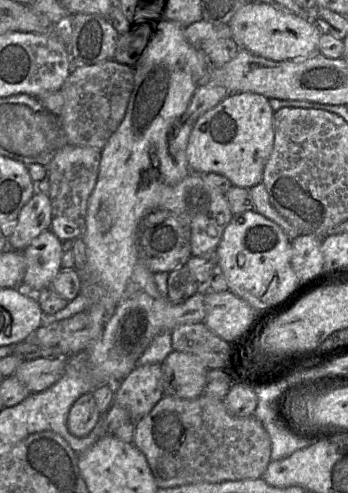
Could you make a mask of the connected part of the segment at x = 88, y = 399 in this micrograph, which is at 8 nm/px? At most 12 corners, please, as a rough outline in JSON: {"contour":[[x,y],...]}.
{"contour":[[94,394],[72,404],[68,430],[87,436],[101,415]]}

